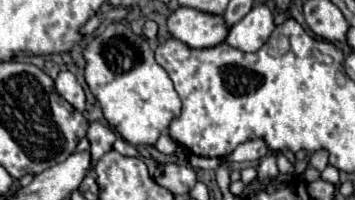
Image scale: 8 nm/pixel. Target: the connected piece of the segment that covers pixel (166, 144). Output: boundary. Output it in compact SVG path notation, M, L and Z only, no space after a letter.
M164 132L164 134L158 138L156 148L158 148L162 154L174 154L174 150L176 150L176 142L170 138L168 132Z

